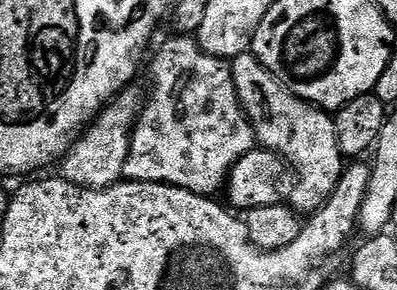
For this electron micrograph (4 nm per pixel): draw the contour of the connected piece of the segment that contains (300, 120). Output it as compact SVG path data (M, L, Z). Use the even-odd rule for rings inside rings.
M250 51L230 58L229 64L233 87L243 114L253 127L256 142L283 158L293 174L289 194L291 208L303 215L314 213L330 201L345 168L343 152L337 147L334 116L289 92Z

